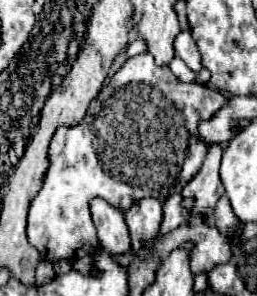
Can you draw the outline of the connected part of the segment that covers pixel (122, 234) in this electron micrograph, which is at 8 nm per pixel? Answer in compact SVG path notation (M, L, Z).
M93 199L91 215L97 227L97 237L103 249L113 255L123 255L131 249L131 237L125 223L125 215L111 207L103 199Z

